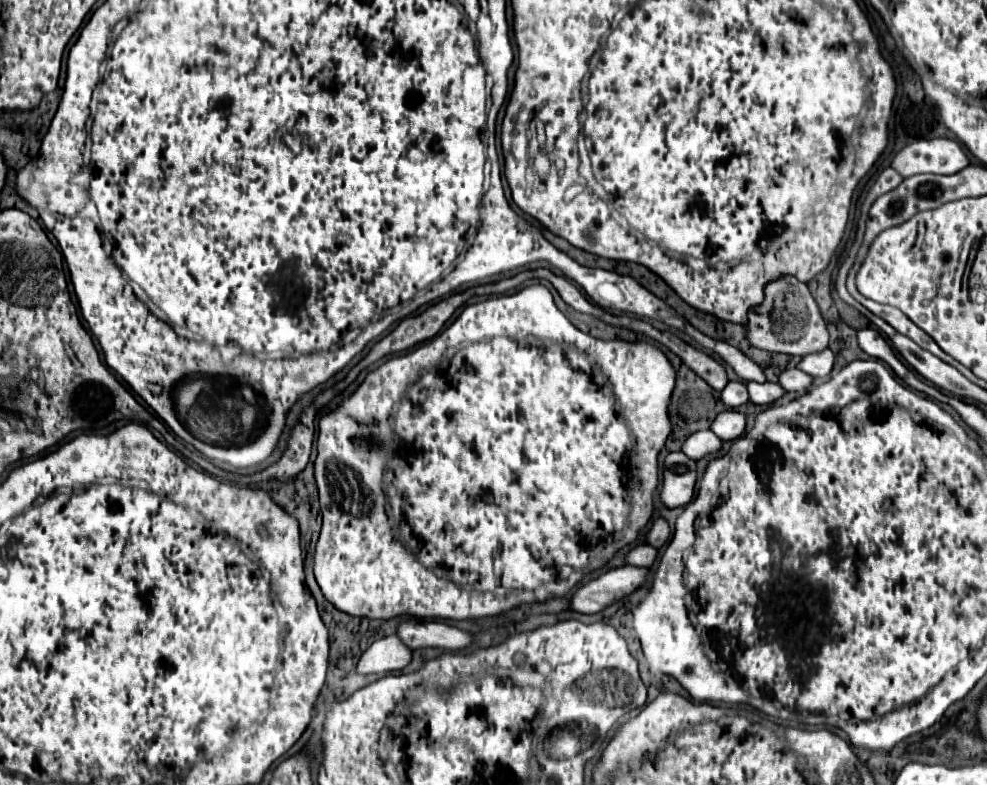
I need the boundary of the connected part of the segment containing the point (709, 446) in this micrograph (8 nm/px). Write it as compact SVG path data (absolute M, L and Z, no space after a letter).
M710 429L696 431L682 445L682 453L686 453L692 459L702 459L702 457L708 457L712 453L718 453L722 449L722 443L724 441L720 437L716 437L716 433L712 433Z

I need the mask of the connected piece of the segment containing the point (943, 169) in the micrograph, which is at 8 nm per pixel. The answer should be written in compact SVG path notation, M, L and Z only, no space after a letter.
M914 139L896 153L892 167L902 175L952 175L970 164L967 152L954 139Z

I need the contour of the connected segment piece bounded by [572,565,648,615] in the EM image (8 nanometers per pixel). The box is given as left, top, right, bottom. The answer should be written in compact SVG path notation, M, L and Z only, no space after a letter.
M618 567L594 581L582 585L572 597L572 609L578 613L600 613L602 609L610 607L612 603L620 601L624 595L634 593L638 587L644 585L648 577L648 569L642 567Z

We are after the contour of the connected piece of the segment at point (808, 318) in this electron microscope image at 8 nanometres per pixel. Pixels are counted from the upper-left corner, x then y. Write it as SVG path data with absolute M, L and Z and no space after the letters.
M780 277L766 285L764 303L750 309L748 313L748 339L754 347L764 351L776 351L786 355L810 355L814 351L824 351L828 347L828 329L820 315L820 309L810 295L808 287L796 277Z

